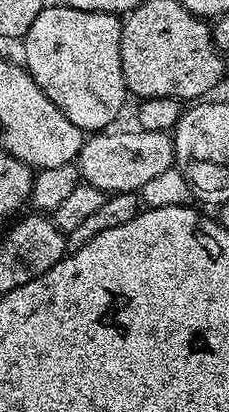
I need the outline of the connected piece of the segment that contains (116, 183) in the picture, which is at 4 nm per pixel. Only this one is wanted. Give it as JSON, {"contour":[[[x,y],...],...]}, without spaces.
{"contour":[[[107,129],[94,133],[83,142],[77,157],[81,182],[107,193],[119,191],[141,192],[142,186],[151,177],[164,173],[174,166],[174,141],[165,131],[118,131]]]}

